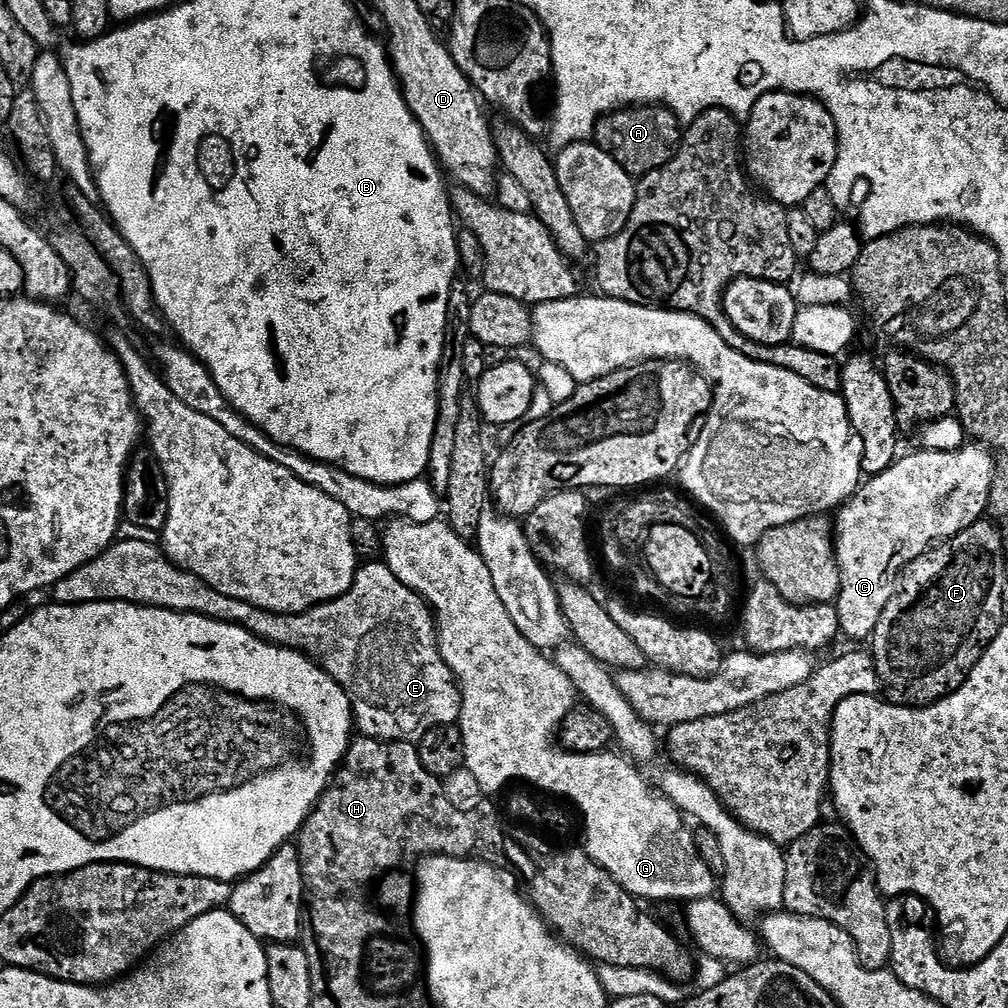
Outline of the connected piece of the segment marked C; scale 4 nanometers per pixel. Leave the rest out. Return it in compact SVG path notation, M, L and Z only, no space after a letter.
M966 442L958 450L950 450L949 452L915 451L910 453L909 456L901 455L893 461L888 469L877 476L865 479L860 487L856 489L856 494L850 497L835 513L835 516L837 516L836 520L834 516L834 547L838 570L840 571L840 594L836 597L834 603L840 619L840 631L845 637L848 635L852 640L867 641L871 637L872 631L878 626L878 618L882 618L882 610L886 610L886 602L890 602L892 591L896 589L896 576L904 569L905 564L909 564L911 560L921 556L923 552L928 551L937 542L957 536L962 529L967 528L968 525L974 522L978 522L988 512L990 486L996 473L996 457L985 445L979 442Z

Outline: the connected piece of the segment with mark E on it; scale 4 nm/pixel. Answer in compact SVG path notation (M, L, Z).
M140 538L144 540L124 540L117 539L115 544L102 554L98 554L98 558L94 558L90 562L86 562L86 566L78 566L78 570L74 570L74 574L66 574L66 578L62 578L57 584L52 585L50 589L51 599L58 604L93 604L96 600L121 600L127 604L145 604L151 608L165 608L166 610L174 610L175 612L193 612L199 616L206 618L214 618L215 620L224 620L228 624L237 624L242 626L250 634L261 636L263 640L267 640L269 644L278 644L281 648L295 648L298 652L303 652L305 656L311 658L316 664L320 665L325 672L330 674L330 678L334 678L334 682L338 684L348 696L349 702L352 704L352 719L354 728L361 736L369 736L375 740L387 740L395 742L398 740L415 741L423 736L431 728L440 725L455 725L460 718L460 688L456 685L456 679L452 676L450 666L446 666L446 662L440 653L438 646L438 638L436 637L436 617L431 608L428 607L426 601L418 595L414 590L410 590L410 586L406 586L391 570L388 565L383 562L364 562L356 569L356 577L348 590L338 598L328 600L324 604L315 604L313 608L307 608L304 612L271 612L270 610L262 610L258 606L254 606L250 602L242 602L238 598L230 598L227 594L218 594L218 590L214 590L214 586L206 586L206 582L202 582L202 578L198 578L194 574L190 574L186 570L182 570L173 562L163 547L151 544L151 539Z

